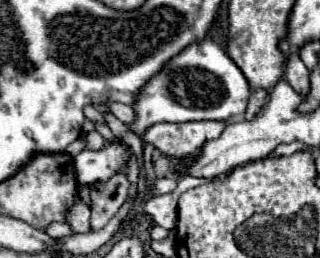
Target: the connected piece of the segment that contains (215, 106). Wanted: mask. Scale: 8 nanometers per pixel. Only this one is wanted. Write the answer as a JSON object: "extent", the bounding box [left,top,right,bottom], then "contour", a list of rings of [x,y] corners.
{"extent":[129,37,251,135],"contour":[[[209,37],[195,41],[177,57],[173,57],[161,73],[157,73],[139,93],[135,107],[137,119],[129,125],[143,135],[155,123],[187,123],[187,121],[231,121],[243,115],[251,97],[249,81],[235,61]]]}

